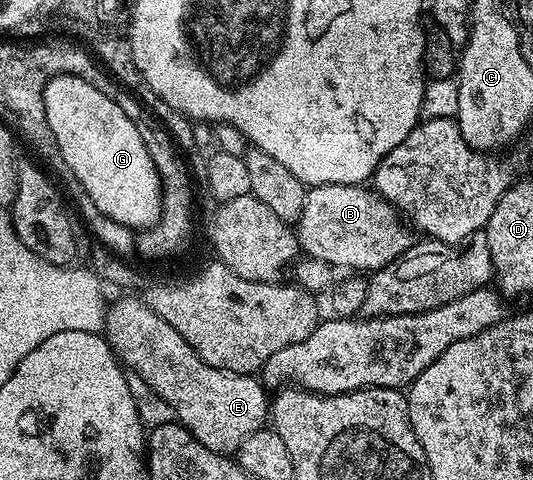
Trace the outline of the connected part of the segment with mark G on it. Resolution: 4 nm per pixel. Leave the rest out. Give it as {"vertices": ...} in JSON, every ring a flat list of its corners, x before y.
{"vertices":[[66,73,50,77,45,83,43,92,45,120,49,126,49,134,53,136,57,146,57,154,63,157,67,169,75,173,75,177,87,189,87,197,95,201,99,213,111,217,111,221,119,221,119,225,144,229,152,227,161,215,161,178,151,161,151,153,147,145,143,145,143,137,139,137,139,129,119,109,107,93,95,89,88,78,76,73]]}

